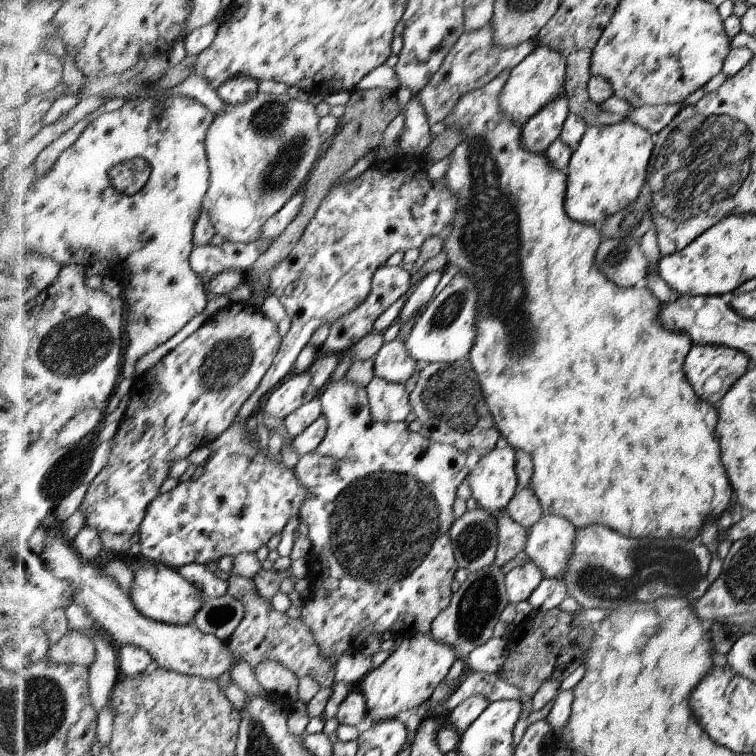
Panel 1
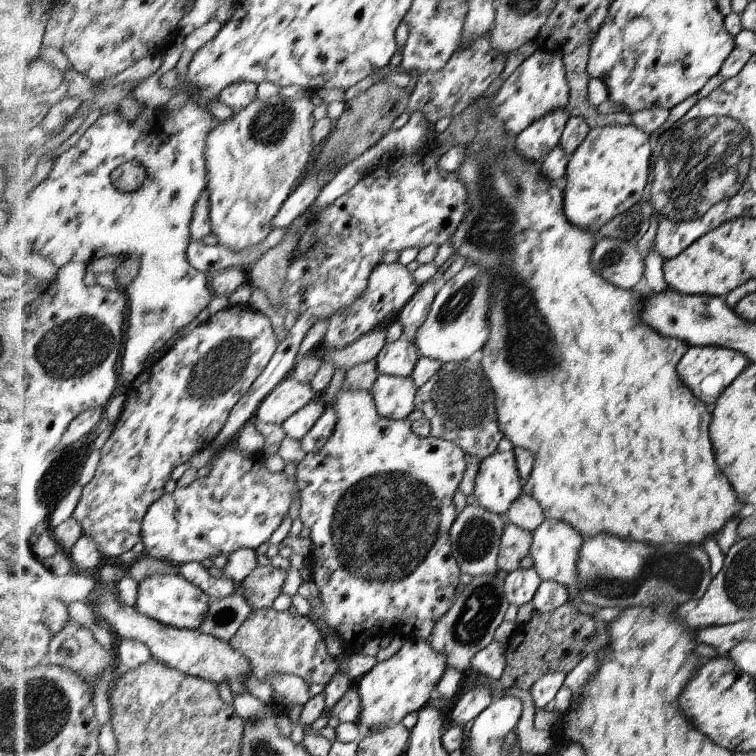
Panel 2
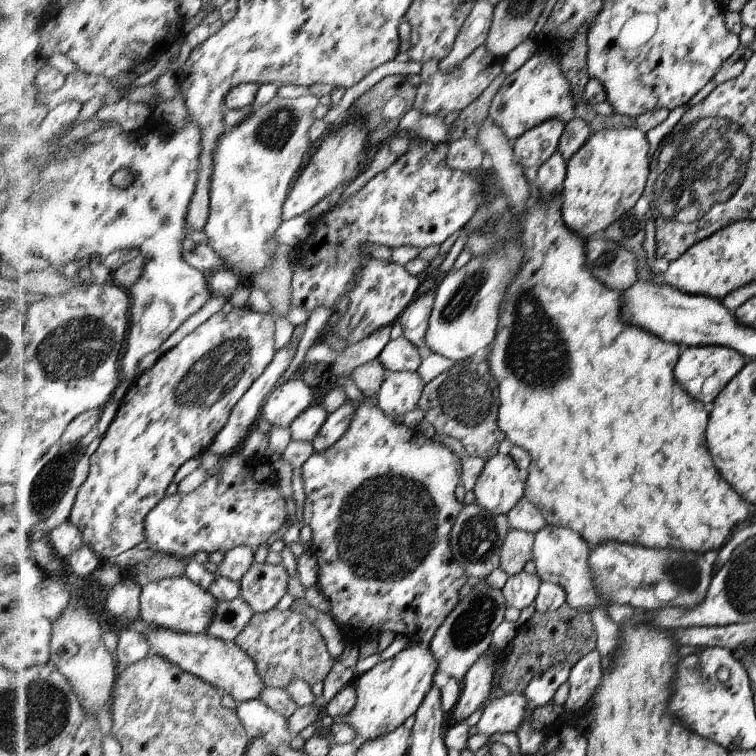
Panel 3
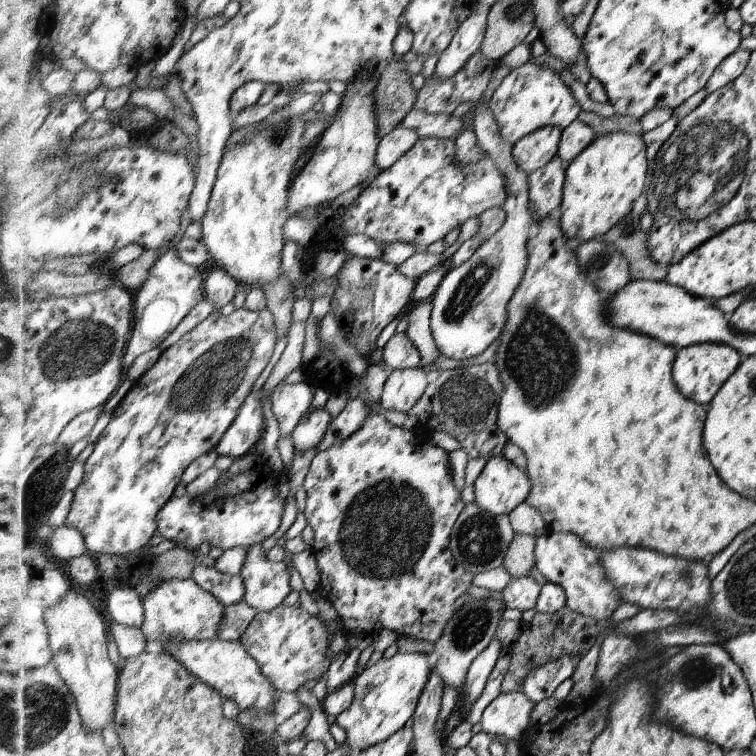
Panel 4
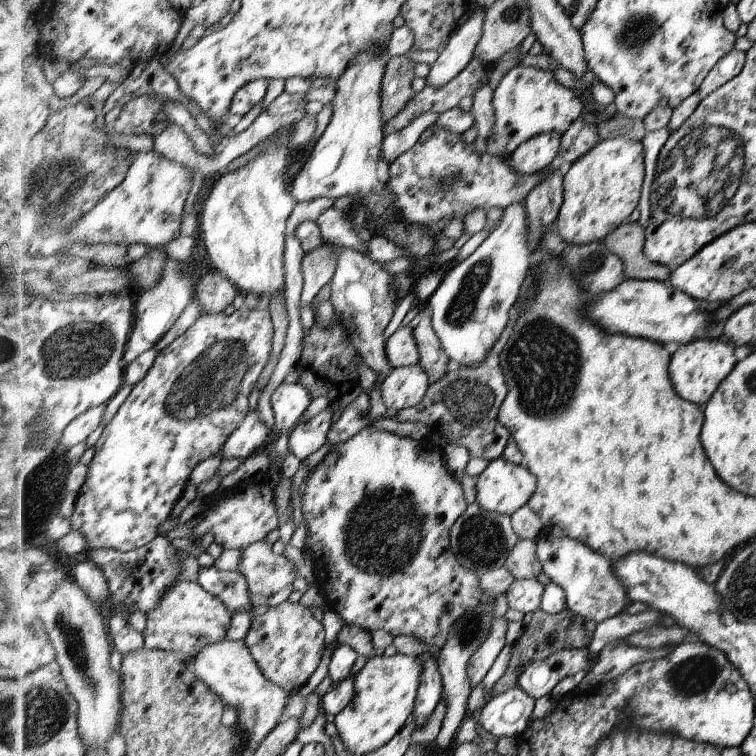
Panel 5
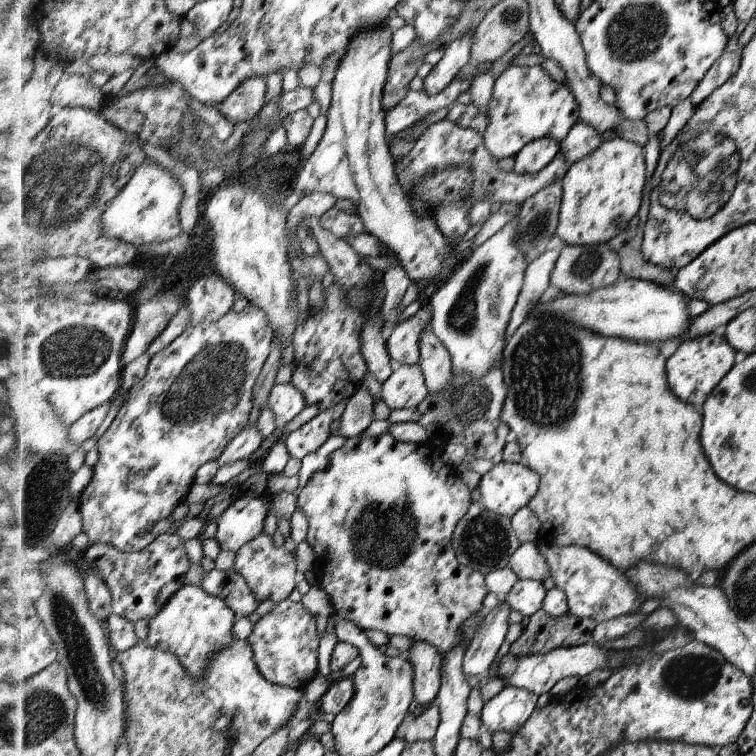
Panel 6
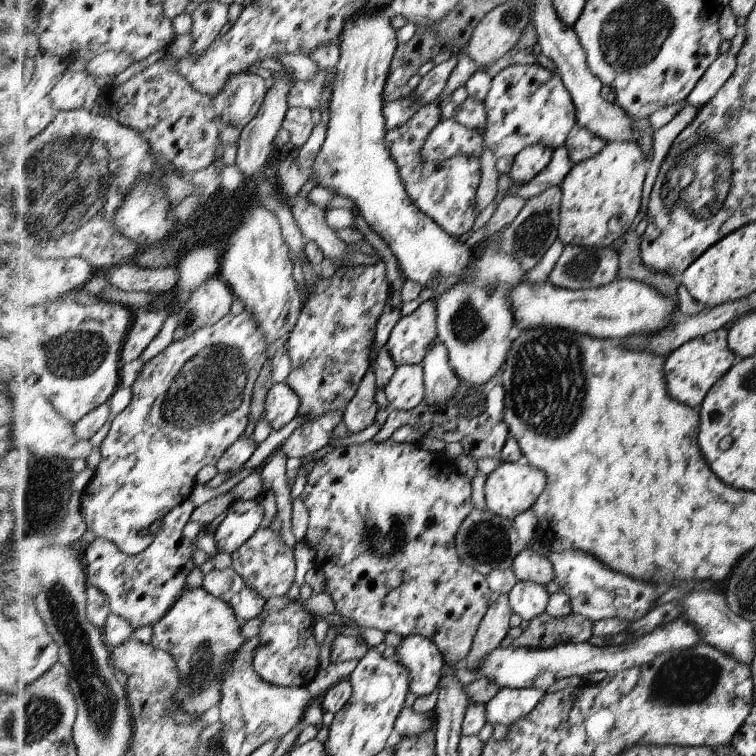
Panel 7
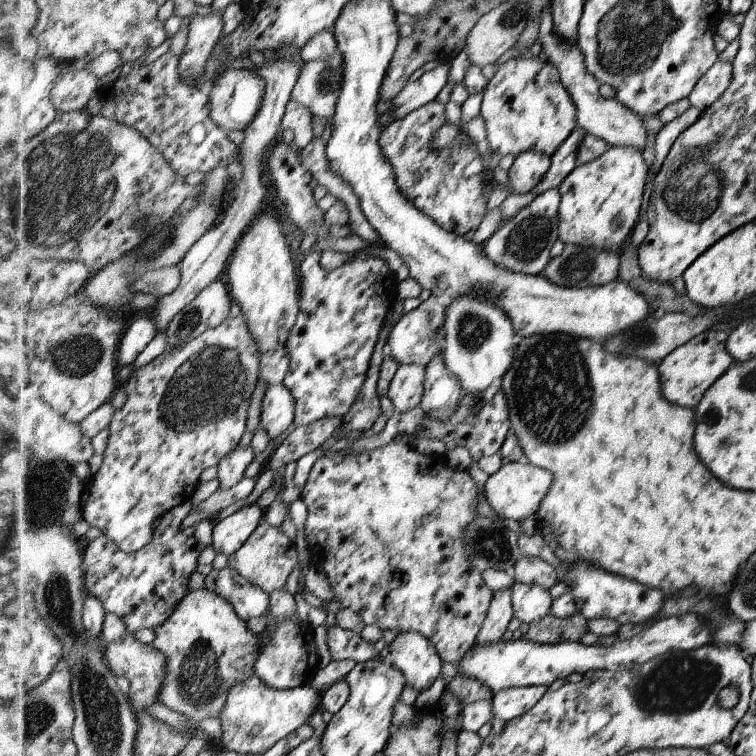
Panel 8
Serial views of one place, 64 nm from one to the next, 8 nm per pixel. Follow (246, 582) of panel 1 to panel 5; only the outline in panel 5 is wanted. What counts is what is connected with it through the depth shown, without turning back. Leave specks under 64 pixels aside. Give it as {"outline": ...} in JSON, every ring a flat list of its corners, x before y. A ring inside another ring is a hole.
{"outline":[[287,600,276,606,269,607,266,612,259,614,252,625,252,630,247,638,248,646,259,661,264,676,280,688,290,693,278,724,285,718,296,717,301,719,307,704,306,698,300,693,300,686,314,674,320,664,320,658,326,648,324,640,324,626,320,620,312,616,306,605,288,602]]}

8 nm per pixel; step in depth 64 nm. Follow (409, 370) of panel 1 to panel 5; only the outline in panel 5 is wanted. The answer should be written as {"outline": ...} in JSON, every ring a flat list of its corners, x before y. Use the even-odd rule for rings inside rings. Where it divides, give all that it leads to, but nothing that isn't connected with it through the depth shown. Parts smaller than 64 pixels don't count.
{"outline":[[413,323,396,329,385,342,385,348,392,369,419,364,419,346,416,344]]}

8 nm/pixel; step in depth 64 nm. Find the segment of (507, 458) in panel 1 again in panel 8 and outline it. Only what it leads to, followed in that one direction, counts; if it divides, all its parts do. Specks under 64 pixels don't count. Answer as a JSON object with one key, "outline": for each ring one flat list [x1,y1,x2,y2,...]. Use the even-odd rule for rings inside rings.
{"outline":[[519,461,502,464,499,469,491,474,484,485,485,497,492,510,502,519,524,520,528,516,535,516,540,504,551,490,555,477,552,472,534,464,522,464]]}

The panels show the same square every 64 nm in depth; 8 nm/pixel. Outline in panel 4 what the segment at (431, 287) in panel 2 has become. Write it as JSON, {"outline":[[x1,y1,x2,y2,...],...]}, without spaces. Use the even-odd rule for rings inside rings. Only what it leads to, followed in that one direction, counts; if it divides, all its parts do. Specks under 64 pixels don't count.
{"outline":[[430,300,413,304,412,308,404,314,408,320,406,334,411,338,420,353,420,367,426,369,436,358,441,356,436,342,430,332,432,303]]}

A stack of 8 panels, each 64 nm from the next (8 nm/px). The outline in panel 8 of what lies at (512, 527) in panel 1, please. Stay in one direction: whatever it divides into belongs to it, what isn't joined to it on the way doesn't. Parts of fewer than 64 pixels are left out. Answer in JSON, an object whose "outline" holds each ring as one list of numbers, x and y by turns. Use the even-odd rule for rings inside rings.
{"outline":[[523,556,512,569,516,583,536,585,549,590,558,582,556,570,551,564,540,558]]}

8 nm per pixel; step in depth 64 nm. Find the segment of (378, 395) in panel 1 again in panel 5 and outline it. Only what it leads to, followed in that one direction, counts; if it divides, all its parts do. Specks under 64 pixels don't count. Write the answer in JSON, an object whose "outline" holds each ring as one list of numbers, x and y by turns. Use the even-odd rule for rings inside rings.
{"outline":[[419,364,396,367,382,380,380,394,385,408,395,414,420,404,428,385,428,375]]}

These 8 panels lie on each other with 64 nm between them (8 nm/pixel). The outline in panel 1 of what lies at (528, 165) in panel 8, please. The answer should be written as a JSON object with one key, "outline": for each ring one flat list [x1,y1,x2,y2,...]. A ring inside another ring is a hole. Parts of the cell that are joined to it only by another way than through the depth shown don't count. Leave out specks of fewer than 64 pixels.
{"outline":[[565,94,545,105,522,126,523,145,532,153,545,153,548,146,559,139,569,114,569,99]]}

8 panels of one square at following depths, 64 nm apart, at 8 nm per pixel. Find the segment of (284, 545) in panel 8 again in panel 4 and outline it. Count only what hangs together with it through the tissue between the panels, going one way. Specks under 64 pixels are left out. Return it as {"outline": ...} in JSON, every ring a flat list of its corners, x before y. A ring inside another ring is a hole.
{"outline":[[262,544,251,547,242,572,248,590,244,601,260,613,282,604,291,592,285,560,271,561,267,555]]}

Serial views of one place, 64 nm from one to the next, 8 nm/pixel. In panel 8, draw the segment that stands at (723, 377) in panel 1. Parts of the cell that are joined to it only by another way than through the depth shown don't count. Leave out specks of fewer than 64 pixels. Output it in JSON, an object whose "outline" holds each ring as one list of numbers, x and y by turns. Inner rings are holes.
{"outline":[[721,330,706,331,698,334,672,351,670,355,657,364,660,376,664,378,664,396,672,400,672,404,684,404,686,408,694,409,703,400,708,388,719,380,726,370,733,366,734,360,727,351,729,333]]}

